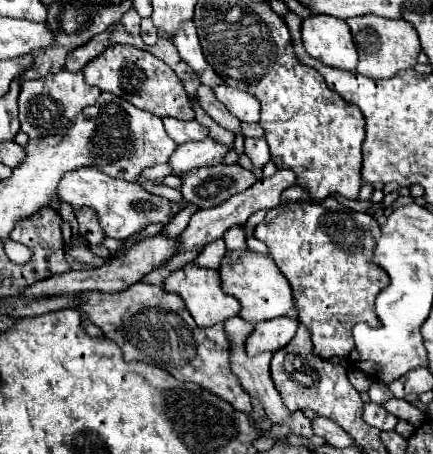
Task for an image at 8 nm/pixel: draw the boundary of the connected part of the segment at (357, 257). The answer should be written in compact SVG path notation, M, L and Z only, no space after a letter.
M326 197L322 201L320 219L310 221L308 211L298 215L298 211L290 211L288 207L274 207L266 213L266 219L254 229L254 237L268 245L270 257L276 261L282 275L288 279L294 299L296 299L296 311L298 321L304 323L312 333L312 343L316 353L322 359L328 359L332 355L346 357L354 349L352 339L352 327L358 321L364 321L372 327L380 327L380 321L374 313L374 299L376 295L390 283L388 273L372 261L372 249L376 245L376 239L380 237L380 227L368 213L356 213L344 205L340 205L334 197Z

